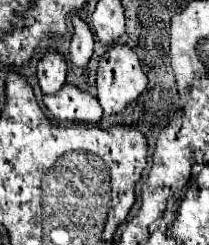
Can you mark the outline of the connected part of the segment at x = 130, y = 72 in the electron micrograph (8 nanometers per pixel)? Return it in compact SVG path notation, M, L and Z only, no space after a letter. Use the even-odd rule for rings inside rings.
M115 44L99 60L97 68L97 100L105 116L121 114L147 86L147 74L141 70L137 54Z

